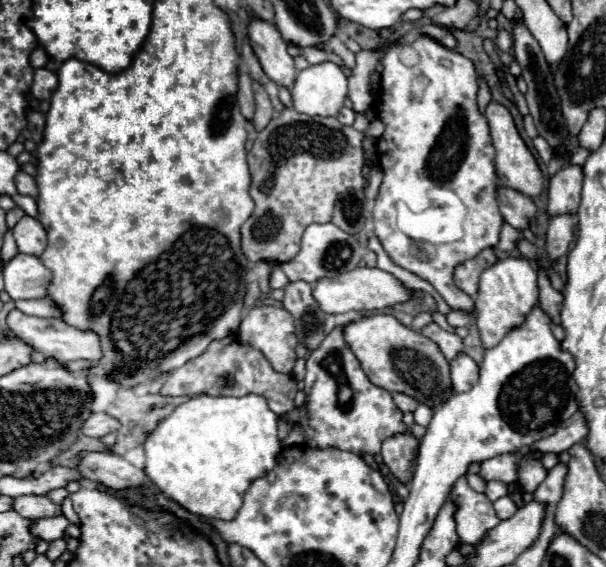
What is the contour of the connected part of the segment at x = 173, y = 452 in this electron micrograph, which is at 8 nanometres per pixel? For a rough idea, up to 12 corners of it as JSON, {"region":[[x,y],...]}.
{"region":[[200,394],[144,442],[144,472],[232,520],[282,444],[258,394]]}

